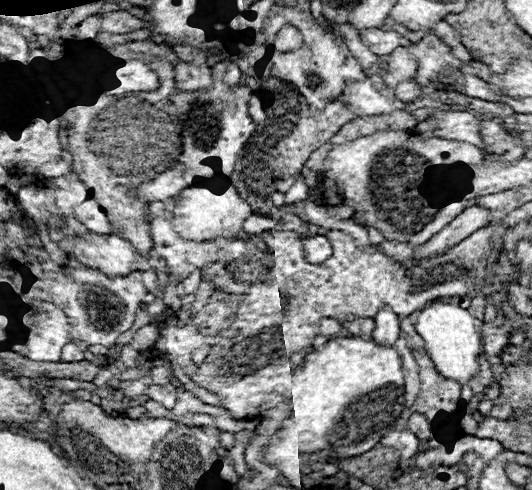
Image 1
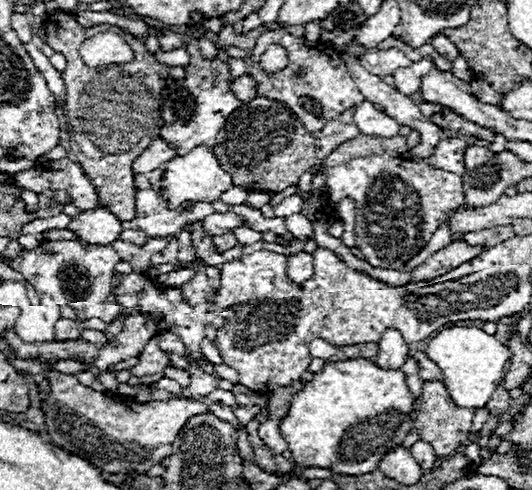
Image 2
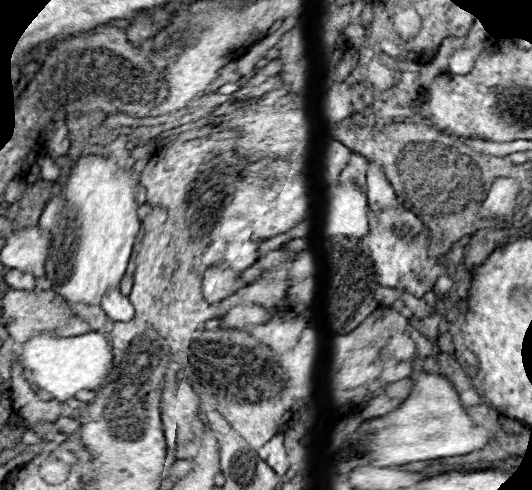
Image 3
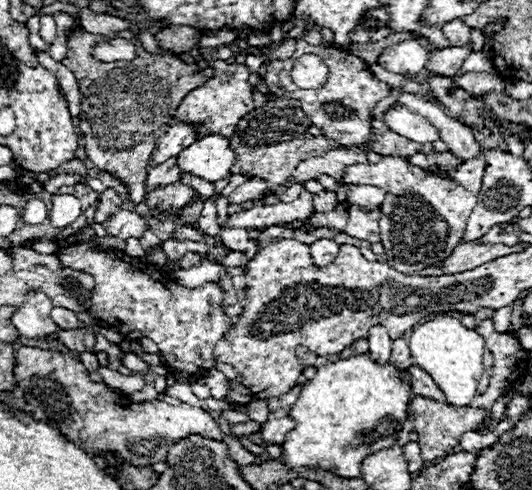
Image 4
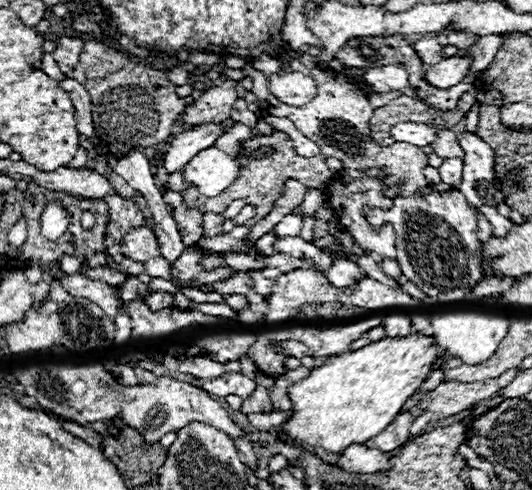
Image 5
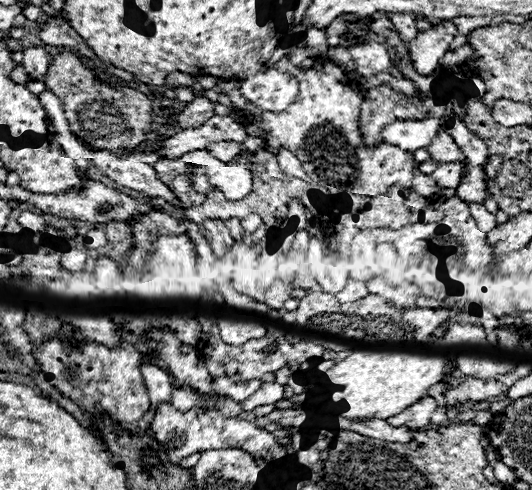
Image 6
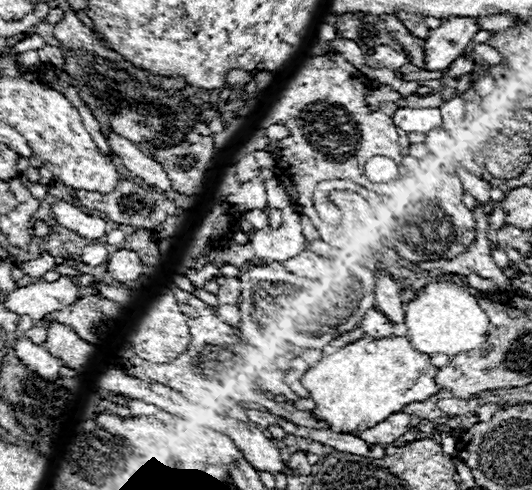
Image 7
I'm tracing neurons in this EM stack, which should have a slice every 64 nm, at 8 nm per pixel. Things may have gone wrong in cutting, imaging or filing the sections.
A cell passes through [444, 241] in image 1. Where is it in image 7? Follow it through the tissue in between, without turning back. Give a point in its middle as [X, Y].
[525, 205]

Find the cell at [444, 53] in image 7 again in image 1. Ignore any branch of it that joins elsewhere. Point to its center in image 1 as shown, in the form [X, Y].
[402, 65]

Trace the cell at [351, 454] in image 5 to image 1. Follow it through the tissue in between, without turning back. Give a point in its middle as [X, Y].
[408, 445]

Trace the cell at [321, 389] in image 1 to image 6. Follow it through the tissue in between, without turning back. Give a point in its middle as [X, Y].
[374, 381]

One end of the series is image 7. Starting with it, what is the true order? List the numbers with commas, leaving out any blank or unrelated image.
7, 6, 5, 4, 3, 2, 1

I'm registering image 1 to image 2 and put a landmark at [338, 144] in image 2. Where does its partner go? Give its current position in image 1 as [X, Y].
[340, 126]

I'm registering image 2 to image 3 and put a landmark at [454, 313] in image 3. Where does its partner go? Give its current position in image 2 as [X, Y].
[223, 27]

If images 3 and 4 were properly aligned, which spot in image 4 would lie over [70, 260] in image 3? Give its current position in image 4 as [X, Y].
[374, 426]

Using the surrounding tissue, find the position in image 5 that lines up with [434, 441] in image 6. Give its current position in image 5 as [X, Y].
[407, 457]

